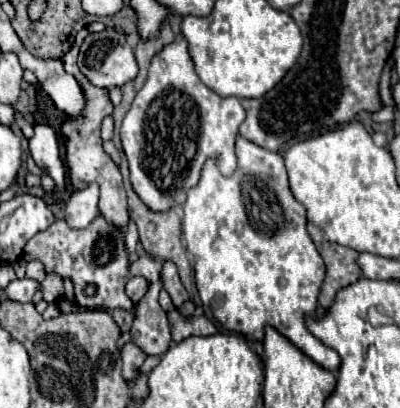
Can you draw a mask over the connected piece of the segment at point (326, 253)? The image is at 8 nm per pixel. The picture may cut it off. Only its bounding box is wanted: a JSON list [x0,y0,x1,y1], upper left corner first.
[307,222,361,310]

